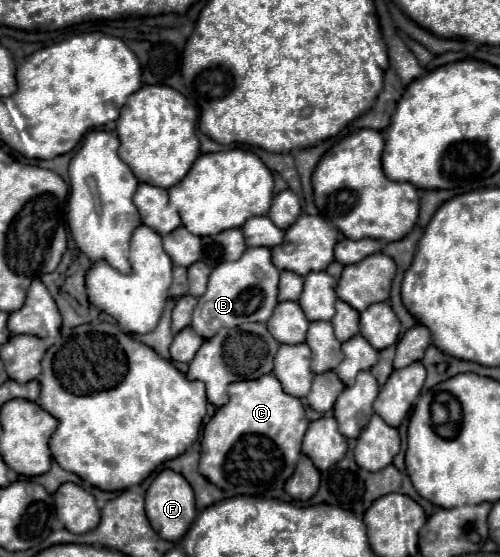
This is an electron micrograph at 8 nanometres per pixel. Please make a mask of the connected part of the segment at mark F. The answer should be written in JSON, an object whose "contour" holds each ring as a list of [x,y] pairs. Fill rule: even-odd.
{"contour":[[[162,469],[156,479],[152,481],[152,485],[148,487],[146,493],[146,515],[152,523],[152,527],[156,527],[156,533],[162,539],[168,541],[178,541],[184,537],[184,533],[188,531],[188,527],[192,525],[194,517],[196,517],[196,503],[194,503],[194,491],[190,487],[190,483],[176,471],[172,469]]]}

